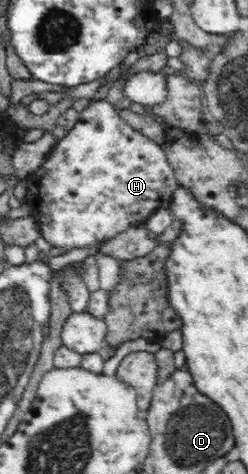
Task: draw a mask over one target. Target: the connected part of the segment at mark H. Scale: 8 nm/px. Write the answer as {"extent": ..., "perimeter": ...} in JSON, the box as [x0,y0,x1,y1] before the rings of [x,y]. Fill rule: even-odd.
{"extent":[25,100,179,252],"perimeter":[[[90,100],[90,104],[81,113],[78,113],[77,124],[67,133],[67,135],[59,141],[46,161],[39,166],[36,171],[27,179],[25,179],[27,187],[27,197],[25,199],[26,204],[32,211],[31,215],[36,218],[39,226],[39,231],[42,237],[44,237],[52,247],[67,250],[70,252],[72,249],[90,248],[92,245],[101,245],[107,239],[129,229],[131,225],[138,225],[144,223],[148,217],[159,208],[166,208],[171,202],[172,194],[179,187],[178,180],[176,179],[176,173],[170,166],[166,151],[163,147],[157,145],[155,141],[151,141],[145,135],[139,133],[130,127],[121,117],[118,115],[118,111],[113,107],[111,102],[107,100]]]}

